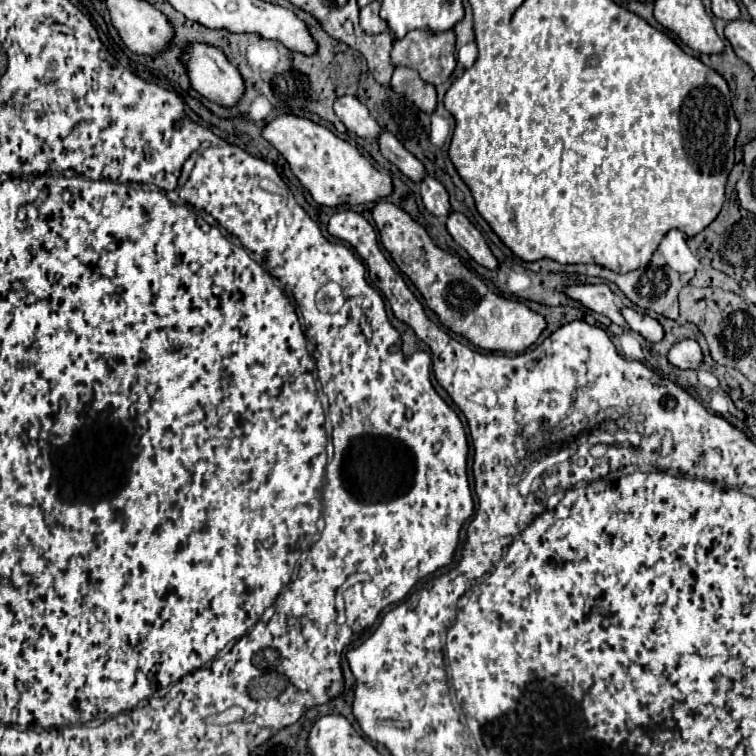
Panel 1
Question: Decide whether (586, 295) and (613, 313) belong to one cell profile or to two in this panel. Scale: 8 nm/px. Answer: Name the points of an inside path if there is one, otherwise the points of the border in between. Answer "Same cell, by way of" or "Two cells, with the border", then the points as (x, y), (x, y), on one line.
Same cell, by way of (601, 302)

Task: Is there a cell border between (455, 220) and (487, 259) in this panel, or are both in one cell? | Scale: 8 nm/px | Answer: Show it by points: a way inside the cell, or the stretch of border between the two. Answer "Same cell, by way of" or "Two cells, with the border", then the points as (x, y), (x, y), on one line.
Same cell, by way of (458, 226), (479, 253)

